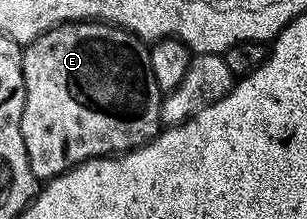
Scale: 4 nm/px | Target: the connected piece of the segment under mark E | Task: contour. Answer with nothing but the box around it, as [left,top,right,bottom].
[20,21,164,182]

